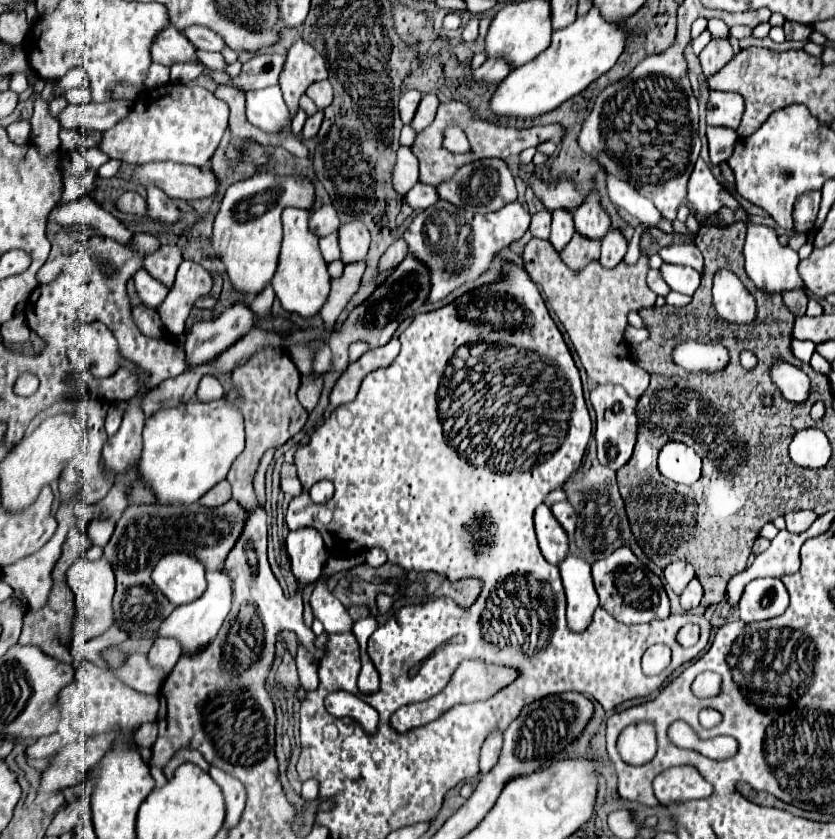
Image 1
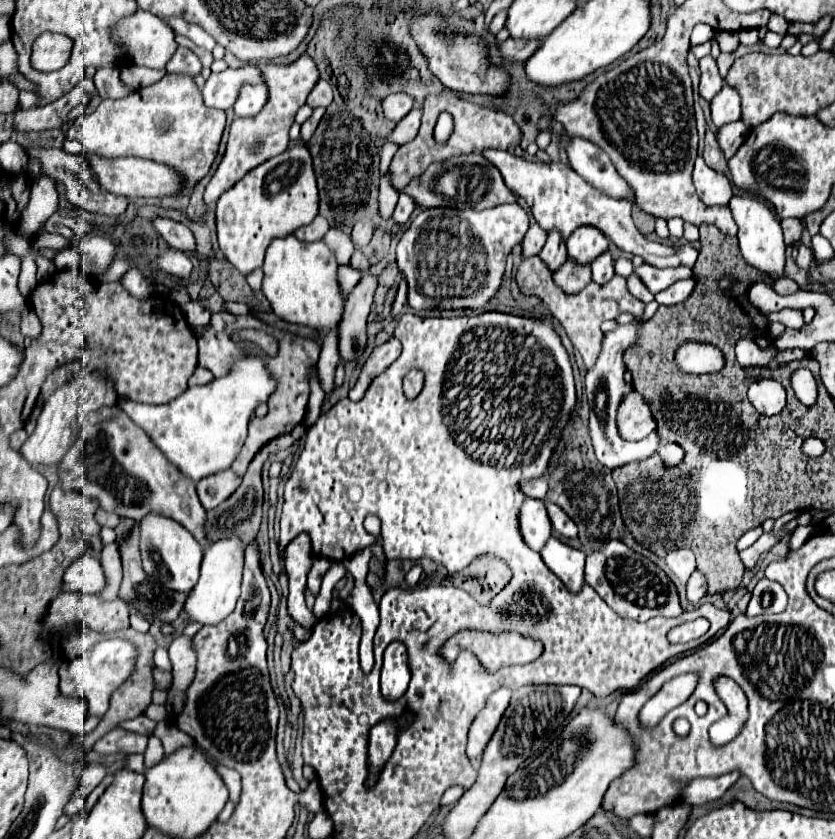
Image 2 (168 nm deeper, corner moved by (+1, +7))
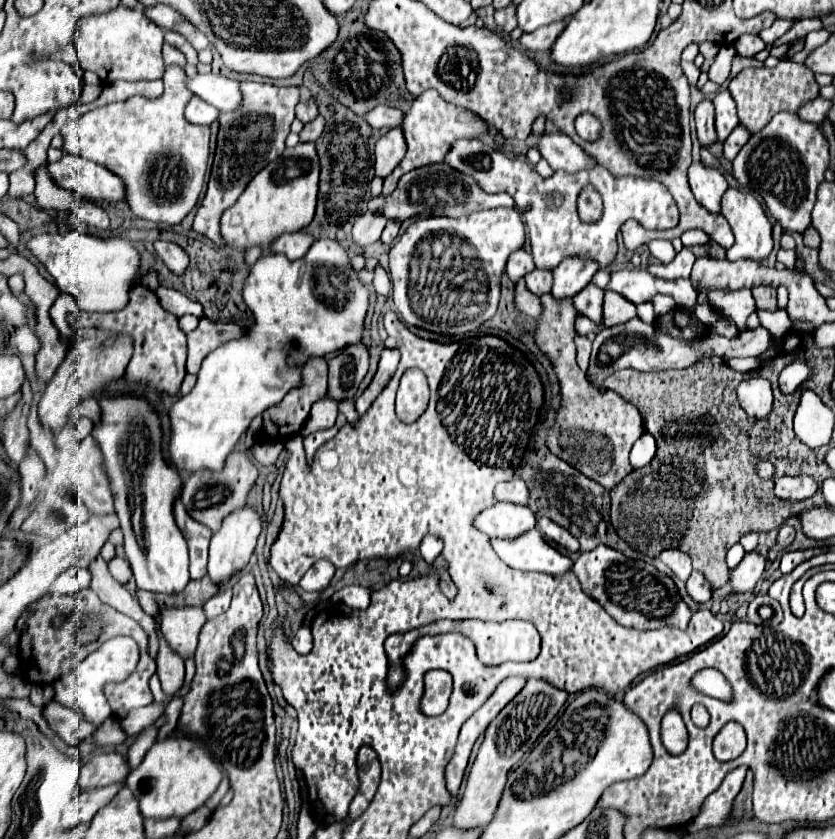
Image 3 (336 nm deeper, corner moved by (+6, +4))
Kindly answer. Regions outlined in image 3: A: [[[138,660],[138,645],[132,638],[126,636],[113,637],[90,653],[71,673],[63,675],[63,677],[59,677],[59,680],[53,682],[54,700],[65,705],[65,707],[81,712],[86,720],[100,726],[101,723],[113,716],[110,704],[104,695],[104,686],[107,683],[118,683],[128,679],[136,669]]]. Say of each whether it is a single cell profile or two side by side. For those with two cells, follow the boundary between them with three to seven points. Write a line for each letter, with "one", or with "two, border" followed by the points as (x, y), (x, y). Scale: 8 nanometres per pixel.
A: one

